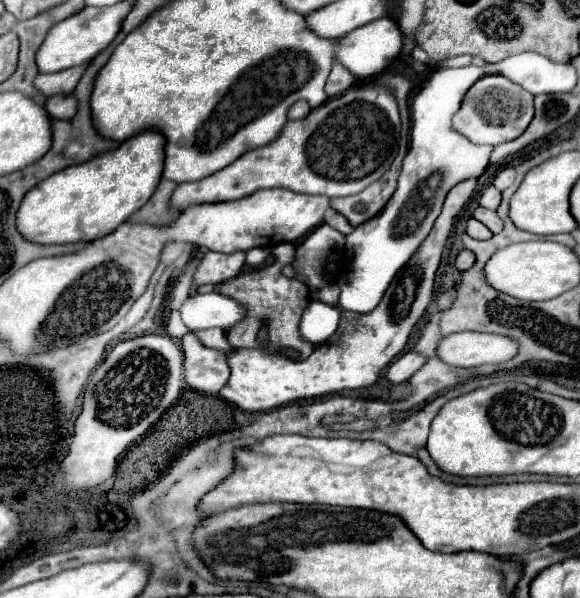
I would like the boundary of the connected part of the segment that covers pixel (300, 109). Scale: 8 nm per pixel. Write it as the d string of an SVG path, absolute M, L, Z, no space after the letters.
M299 100L299 102L295 102L295 104L291 106L291 110L289 110L289 120L299 120L299 118L307 116L309 110L311 110L311 106L309 106L305 100Z

